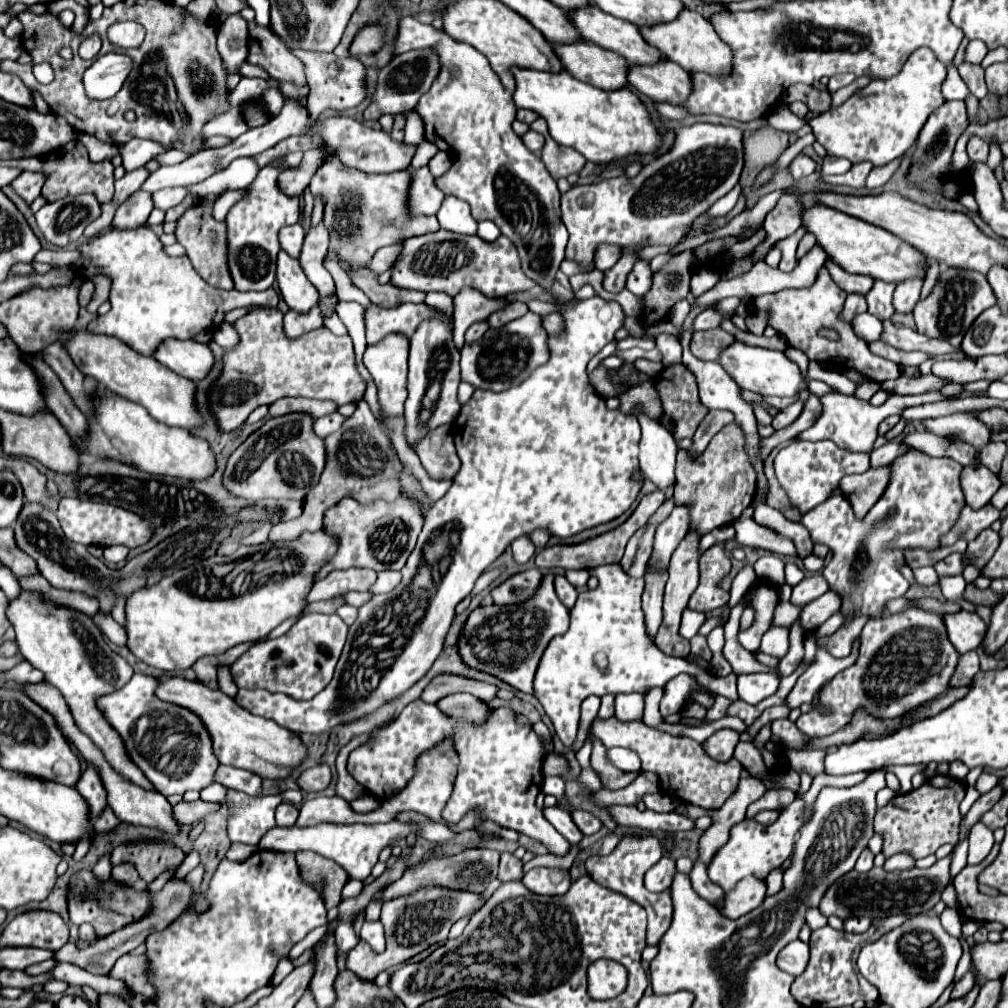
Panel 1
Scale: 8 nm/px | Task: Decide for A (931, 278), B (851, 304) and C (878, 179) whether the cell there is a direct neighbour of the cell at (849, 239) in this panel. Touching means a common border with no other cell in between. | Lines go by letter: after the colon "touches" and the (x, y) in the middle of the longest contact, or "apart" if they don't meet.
A: touches (927, 271)
B: apart
C: apart

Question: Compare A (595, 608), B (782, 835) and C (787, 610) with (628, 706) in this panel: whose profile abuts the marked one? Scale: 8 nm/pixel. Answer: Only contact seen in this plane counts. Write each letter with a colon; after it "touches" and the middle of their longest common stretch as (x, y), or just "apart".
A: touches (629, 692)
B: apart
C: apart

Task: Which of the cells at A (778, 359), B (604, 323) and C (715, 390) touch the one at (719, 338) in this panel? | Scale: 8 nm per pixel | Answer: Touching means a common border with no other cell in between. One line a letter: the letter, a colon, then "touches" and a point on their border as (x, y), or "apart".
A: touches (725, 348)
B: apart
C: touches (695, 354)

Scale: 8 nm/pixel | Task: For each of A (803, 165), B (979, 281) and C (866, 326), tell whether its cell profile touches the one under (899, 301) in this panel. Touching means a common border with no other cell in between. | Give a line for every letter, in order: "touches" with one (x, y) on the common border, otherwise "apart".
A: apart
B: touches (914, 306)
C: apart

